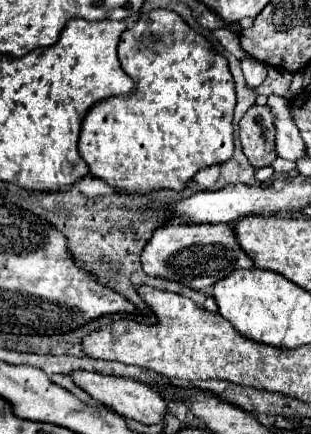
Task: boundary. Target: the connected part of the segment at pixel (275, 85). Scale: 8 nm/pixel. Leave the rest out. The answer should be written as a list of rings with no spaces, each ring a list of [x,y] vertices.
[[[270,69],[268,71],[268,77],[262,85],[258,85],[254,91],[258,95],[270,95],[270,93],[276,93],[276,95],[282,95],[286,97],[288,95],[288,85],[292,81],[292,73],[286,73],[282,69]]]

